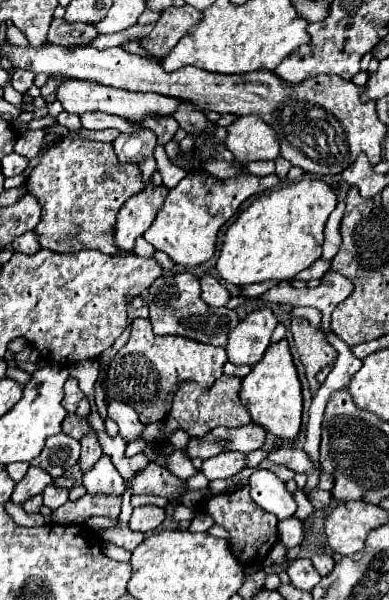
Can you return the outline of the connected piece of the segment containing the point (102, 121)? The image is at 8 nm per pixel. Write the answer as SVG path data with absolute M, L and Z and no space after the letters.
M86 112L80 116L82 128L86 130L106 130L106 128L116 128L120 132L138 132L142 126L134 126L124 118L112 116L112 114L102 114L102 112Z

